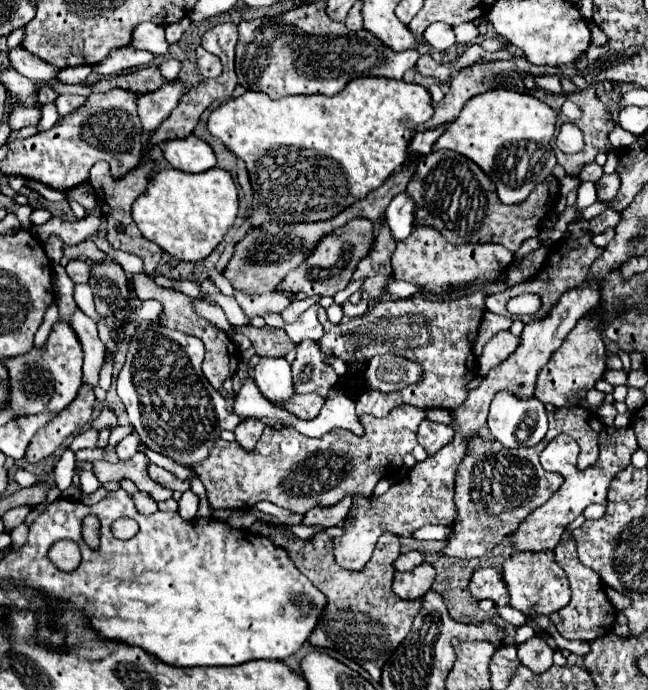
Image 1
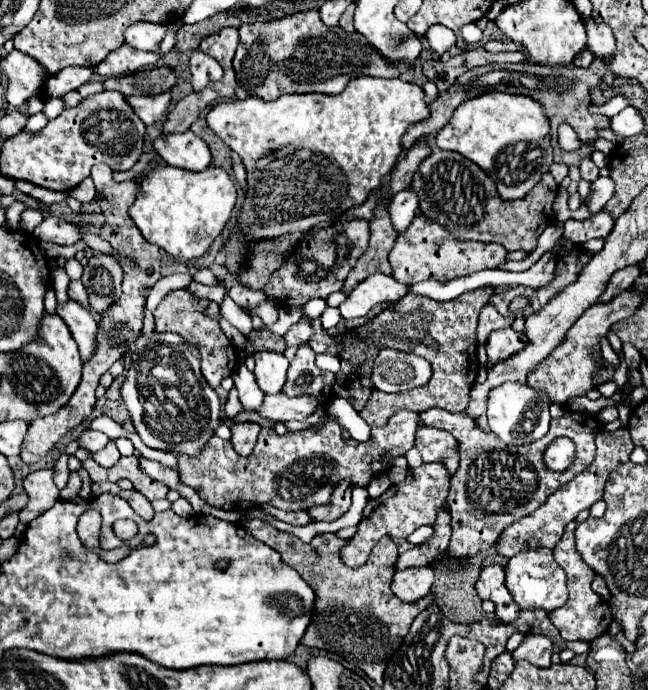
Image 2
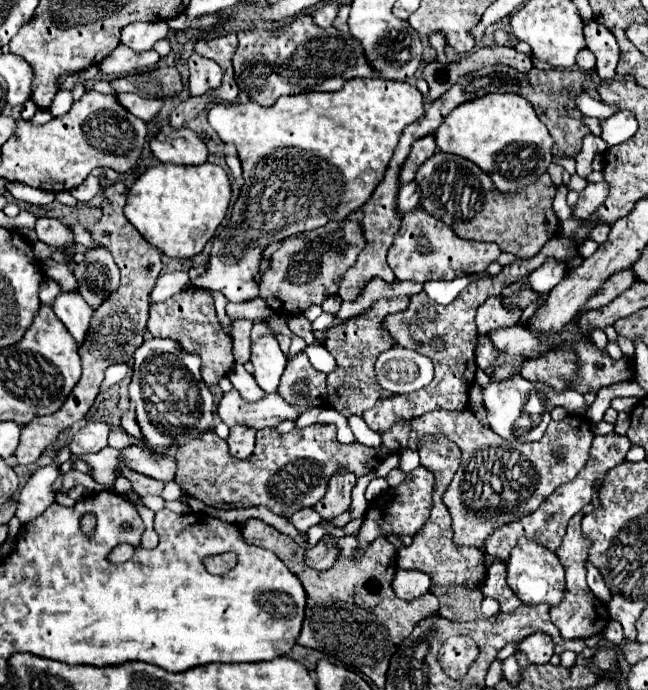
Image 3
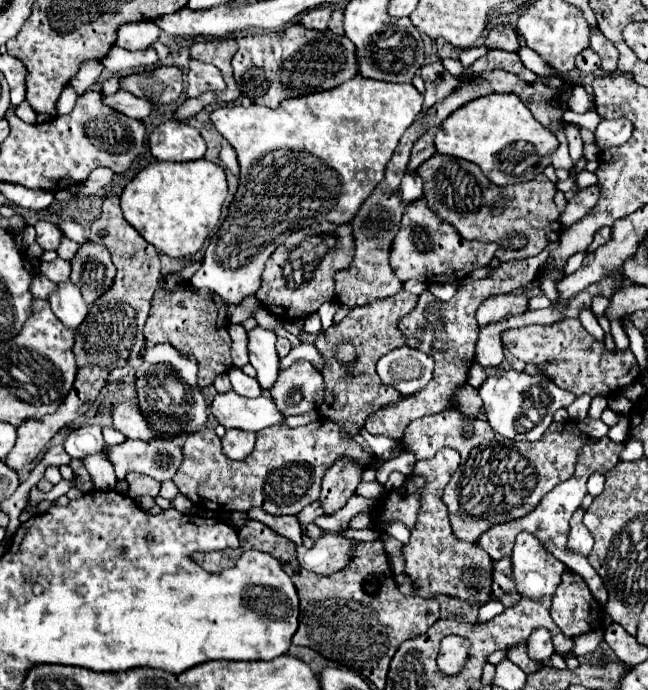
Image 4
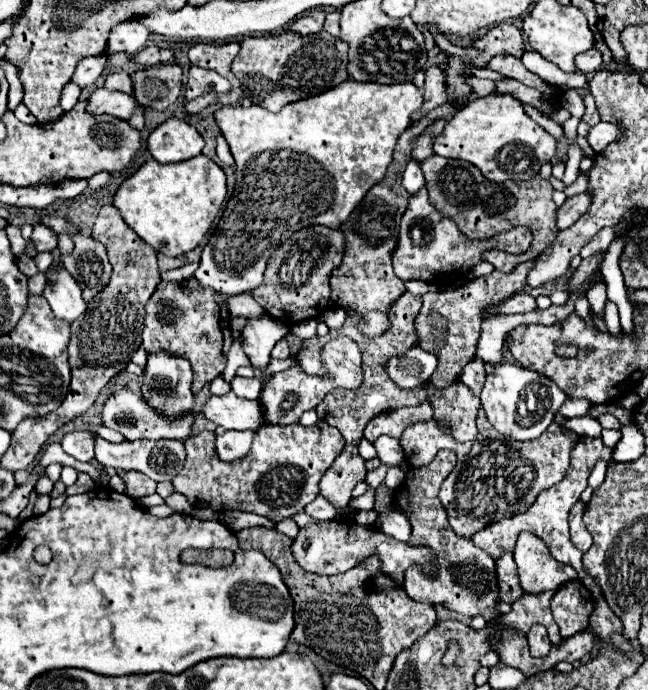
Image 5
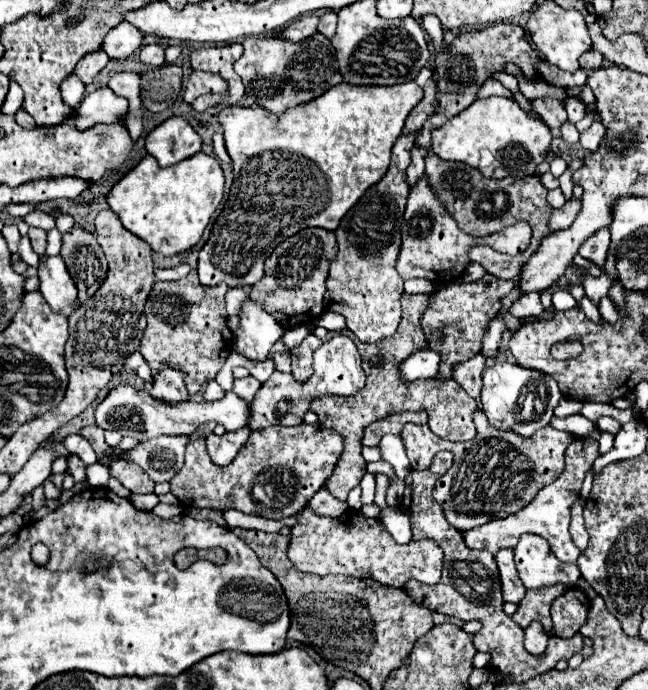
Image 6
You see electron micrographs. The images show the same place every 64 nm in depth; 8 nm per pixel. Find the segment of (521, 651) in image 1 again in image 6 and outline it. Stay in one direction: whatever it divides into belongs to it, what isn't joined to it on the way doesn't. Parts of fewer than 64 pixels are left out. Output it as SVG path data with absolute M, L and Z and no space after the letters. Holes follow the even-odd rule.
M532 622L524 632L526 632L526 640L524 640L526 650L534 656L540 656L548 646L548 634L538 622Z

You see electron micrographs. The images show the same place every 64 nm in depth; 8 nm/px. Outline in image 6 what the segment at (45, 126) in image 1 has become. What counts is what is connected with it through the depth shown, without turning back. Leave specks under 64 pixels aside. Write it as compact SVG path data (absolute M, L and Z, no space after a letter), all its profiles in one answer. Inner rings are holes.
M72 74L72 76L62 84L62 100L64 100L64 104L70 106L70 108L78 108L80 100L84 98L84 88L86 88L86 86L82 84L82 80Z

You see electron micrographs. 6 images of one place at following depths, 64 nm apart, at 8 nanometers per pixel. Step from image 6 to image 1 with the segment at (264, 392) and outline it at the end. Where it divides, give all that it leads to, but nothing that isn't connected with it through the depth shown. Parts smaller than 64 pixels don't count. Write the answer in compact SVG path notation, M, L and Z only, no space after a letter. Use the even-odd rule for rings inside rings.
M302 340L296 346L296 360L292 362L292 376L298 394L316 392L326 396L328 390L336 384L338 376L328 364L330 354L320 350L316 340Z

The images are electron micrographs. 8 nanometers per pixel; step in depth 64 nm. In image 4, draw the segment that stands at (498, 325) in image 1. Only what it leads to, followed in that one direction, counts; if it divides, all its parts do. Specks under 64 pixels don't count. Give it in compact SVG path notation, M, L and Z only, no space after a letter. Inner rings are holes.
M498 294L484 300L476 312L478 326L488 326L504 320L506 316L518 316L526 312L528 296L526 294Z

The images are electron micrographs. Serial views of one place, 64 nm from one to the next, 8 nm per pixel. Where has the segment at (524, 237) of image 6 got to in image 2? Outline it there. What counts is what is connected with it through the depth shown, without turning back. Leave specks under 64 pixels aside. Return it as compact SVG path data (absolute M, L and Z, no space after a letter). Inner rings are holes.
M416 216L412 220L412 228L404 232L404 236L398 236L392 252L390 252L390 266L392 276L402 284L414 284L424 280L436 280L436 282L450 282L460 276L474 274L478 270L498 268L506 262L506 248L500 244L484 244L484 242L458 242L444 228L440 228L436 222L424 220L424 216Z

